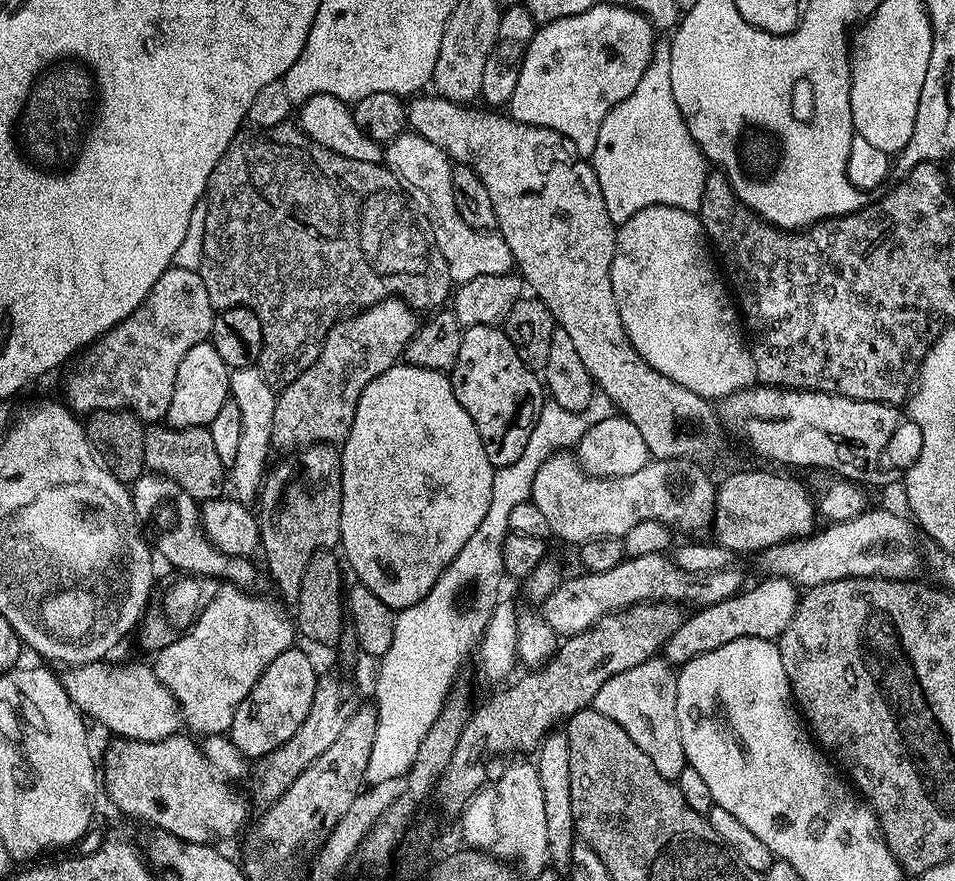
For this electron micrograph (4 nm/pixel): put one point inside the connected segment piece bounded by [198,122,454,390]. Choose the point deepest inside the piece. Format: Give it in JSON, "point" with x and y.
{"point":[299,235]}

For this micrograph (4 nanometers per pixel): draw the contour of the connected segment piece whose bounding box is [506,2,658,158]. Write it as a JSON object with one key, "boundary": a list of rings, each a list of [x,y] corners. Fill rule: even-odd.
{"boundary":[[[598,2],[582,14],[541,24],[526,50],[522,74],[518,74],[518,87],[514,89],[514,98],[506,106],[507,111],[513,120],[562,134],[574,142],[580,156],[591,158],[606,114],[614,110],[622,98],[630,98],[630,94],[634,94],[634,86],[642,82],[642,74],[646,74],[646,66],[650,66],[652,48],[657,41],[651,22],[640,12],[623,8],[618,2]]]}

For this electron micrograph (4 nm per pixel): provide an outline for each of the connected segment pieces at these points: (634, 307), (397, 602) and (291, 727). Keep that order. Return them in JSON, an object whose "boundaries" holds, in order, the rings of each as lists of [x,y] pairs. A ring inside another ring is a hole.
{"boundaries":[[[[650,206],[646,210],[638,210],[634,218],[619,225],[614,262],[610,266],[610,282],[614,302],[618,302],[618,314],[622,314],[622,326],[634,350],[642,354],[654,370],[666,374],[666,378],[678,382],[678,386],[686,386],[686,390],[709,402],[719,402],[757,383],[752,349],[742,327],[741,313],[714,259],[713,249],[697,213],[678,210],[674,206]]],[[[397,362],[390,370],[386,370],[378,378],[374,378],[374,382],[370,382],[370,386],[366,386],[366,390],[362,390],[362,398],[358,398],[358,410],[354,414],[354,422],[350,426],[350,434],[342,441],[340,469],[342,470],[342,522],[340,523],[339,547],[341,549],[344,548],[342,556],[346,561],[347,567],[349,564],[352,567],[353,574],[356,575],[355,579],[359,583],[365,584],[382,602],[386,602],[386,606],[390,606],[393,610],[414,606],[414,602],[426,598],[426,594],[434,586],[434,582],[438,582],[438,578],[448,569],[450,562],[454,562],[454,558],[460,553],[462,546],[466,546],[466,542],[470,542],[470,534],[474,534],[474,530],[478,530],[478,525],[481,524],[482,518],[490,506],[490,490],[494,486],[494,469],[490,458],[486,458],[486,450],[482,446],[482,438],[478,434],[478,426],[474,426],[474,418],[470,418],[470,414],[466,414],[466,410],[462,410],[462,402],[458,402],[458,398],[454,398],[451,379],[445,373],[438,372],[434,368],[422,368],[418,364],[407,362]]],[[[299,646],[287,648],[285,652],[278,654],[278,658],[274,658],[274,662],[270,662],[270,666],[266,666],[266,670],[258,678],[254,690],[250,690],[238,710],[234,710],[230,729],[234,746],[247,758],[263,758],[269,756],[274,749],[281,748],[290,738],[294,738],[294,734],[298,734],[298,726],[302,726],[302,722],[306,722],[306,714],[310,714],[310,702],[314,702],[317,679],[318,671],[312,665],[311,658]]]]}

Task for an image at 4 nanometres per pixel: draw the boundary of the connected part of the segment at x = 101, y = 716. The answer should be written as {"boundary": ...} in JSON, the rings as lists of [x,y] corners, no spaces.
{"boundary":[[[77,664],[63,673],[62,683],[70,702],[89,721],[97,720],[104,728],[116,732],[117,737],[127,740],[165,740],[181,731],[180,707],[158,682],[156,669],[148,664]]]}

